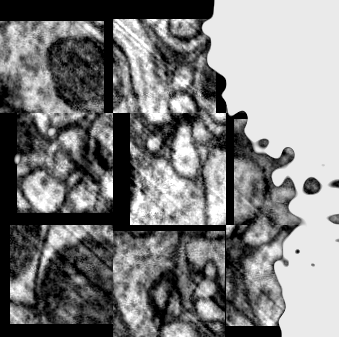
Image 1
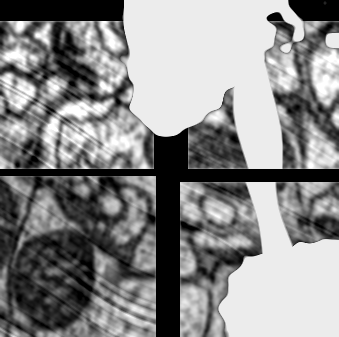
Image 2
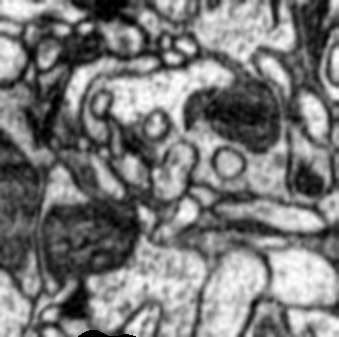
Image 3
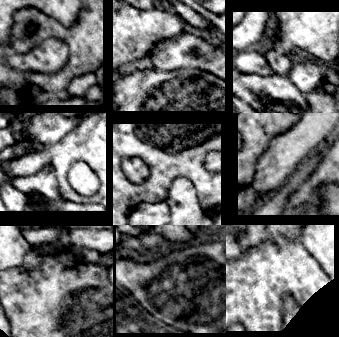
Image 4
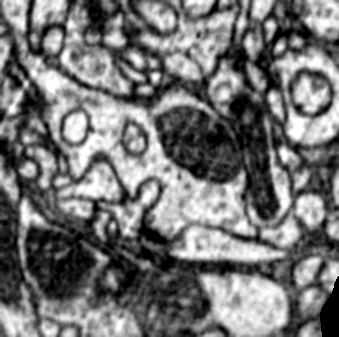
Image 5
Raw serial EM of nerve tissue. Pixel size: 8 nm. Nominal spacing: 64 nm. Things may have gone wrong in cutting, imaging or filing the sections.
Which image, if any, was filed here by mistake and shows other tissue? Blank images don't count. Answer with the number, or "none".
none

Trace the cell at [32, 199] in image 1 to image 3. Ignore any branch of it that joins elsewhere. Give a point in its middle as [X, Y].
[50, 50]

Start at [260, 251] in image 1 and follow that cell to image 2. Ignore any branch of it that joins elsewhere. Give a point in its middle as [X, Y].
[329, 66]

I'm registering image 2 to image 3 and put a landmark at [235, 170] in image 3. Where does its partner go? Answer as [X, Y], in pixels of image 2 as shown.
[226, 217]

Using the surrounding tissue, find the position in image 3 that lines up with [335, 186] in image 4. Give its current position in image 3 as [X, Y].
[256, 271]

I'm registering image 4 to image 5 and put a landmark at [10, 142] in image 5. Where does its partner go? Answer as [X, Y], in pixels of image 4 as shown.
[59, 251]

